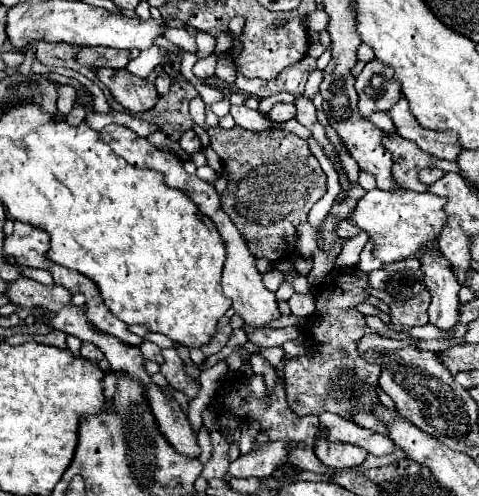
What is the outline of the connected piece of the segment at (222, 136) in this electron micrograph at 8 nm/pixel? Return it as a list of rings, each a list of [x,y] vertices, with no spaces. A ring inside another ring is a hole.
[[[199,97],[191,99],[189,111],[193,121],[209,133],[213,151],[225,163],[229,187],[225,197],[221,197],[221,207],[243,233],[249,251],[269,261],[289,257],[297,237],[297,225],[307,219],[309,209],[327,191],[325,173],[307,143],[289,131],[255,133],[239,125],[233,129],[205,127],[205,103]]]

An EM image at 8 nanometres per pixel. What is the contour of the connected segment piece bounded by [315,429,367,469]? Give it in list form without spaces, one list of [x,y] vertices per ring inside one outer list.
[[[323,429],[315,437],[315,455],[321,463],[333,469],[347,469],[353,465],[361,465],[367,457],[367,451],[361,451],[361,447],[353,443],[329,443],[327,431]]]

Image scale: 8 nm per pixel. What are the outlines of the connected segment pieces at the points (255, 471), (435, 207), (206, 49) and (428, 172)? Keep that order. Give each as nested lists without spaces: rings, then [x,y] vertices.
[[[265,443],[241,455],[227,469],[227,477],[271,477],[273,471],[287,463],[287,443]]]
[[[409,189],[401,191],[367,191],[353,211],[353,223],[369,235],[373,243],[373,257],[383,263],[393,263],[399,259],[413,257],[417,251],[427,247],[431,241],[437,241],[441,227],[445,225],[445,199],[433,193],[415,193]]]
[[[199,31],[197,37],[195,37],[195,41],[197,41],[197,47],[201,49],[201,57],[207,57],[207,55],[213,53],[213,49],[215,49],[215,39],[213,39],[211,35]]]
[[[424,168],[419,171],[419,181],[425,183],[425,185],[431,185],[441,177],[443,177],[443,171],[438,168]]]

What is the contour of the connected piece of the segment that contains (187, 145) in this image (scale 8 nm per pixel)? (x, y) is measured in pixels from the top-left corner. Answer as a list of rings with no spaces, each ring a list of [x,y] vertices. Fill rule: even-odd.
[[[187,131],[187,133],[183,133],[183,135],[179,137],[179,145],[181,145],[181,149],[187,151],[187,153],[195,153],[195,151],[201,149],[201,143],[199,143],[195,131]]]

